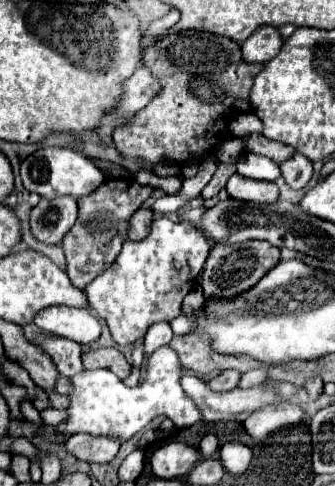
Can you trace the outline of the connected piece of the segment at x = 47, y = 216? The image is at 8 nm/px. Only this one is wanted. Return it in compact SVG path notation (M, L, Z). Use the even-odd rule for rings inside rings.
M71 197L41 199L31 209L31 235L45 245L59 245L77 219L77 201Z

